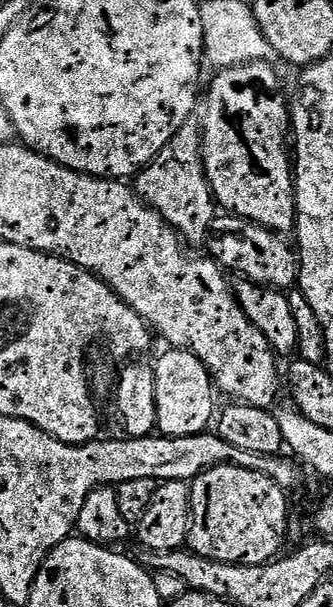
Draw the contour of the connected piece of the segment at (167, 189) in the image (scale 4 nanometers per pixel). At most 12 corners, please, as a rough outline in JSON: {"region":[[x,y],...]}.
{"region":[[198,131],[178,132],[133,180],[184,238],[217,201]]}

